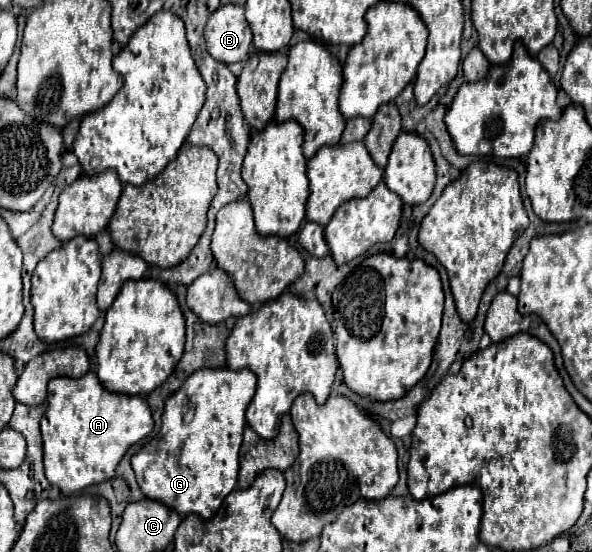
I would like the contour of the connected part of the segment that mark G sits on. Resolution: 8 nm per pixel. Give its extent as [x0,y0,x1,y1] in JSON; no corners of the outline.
[132,369,256,521]

